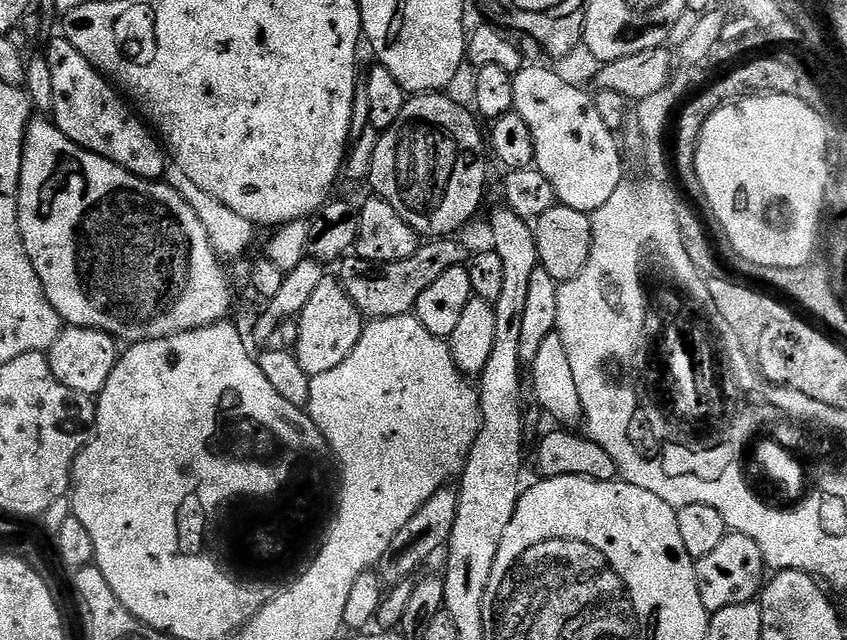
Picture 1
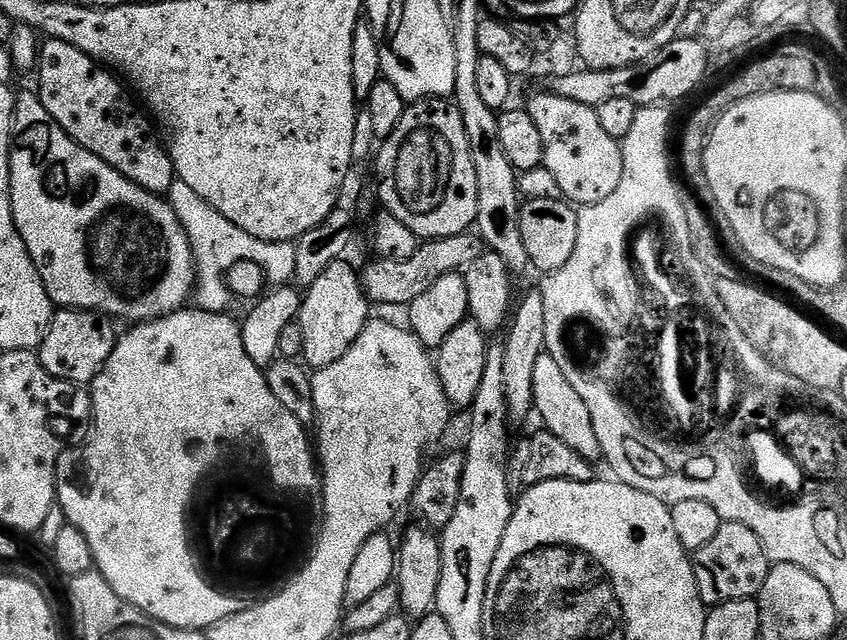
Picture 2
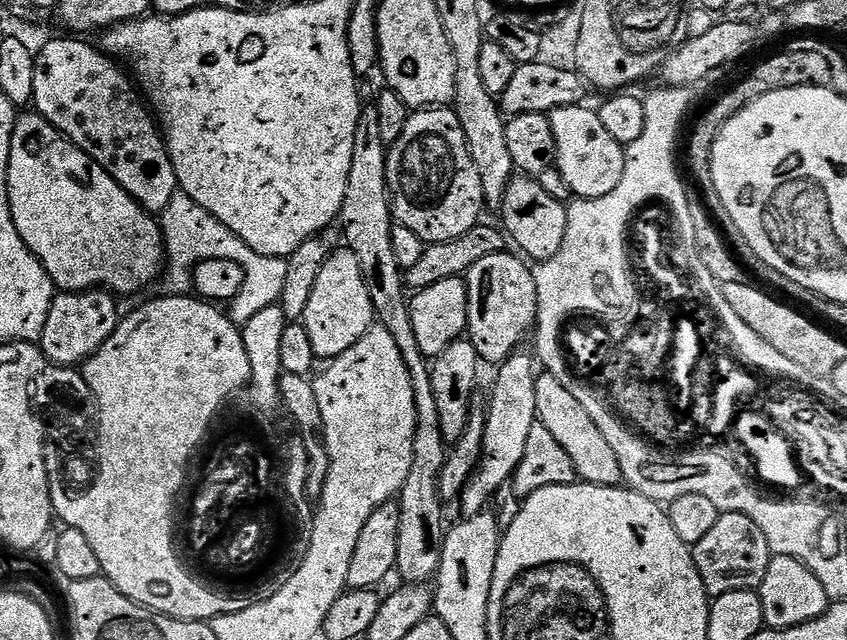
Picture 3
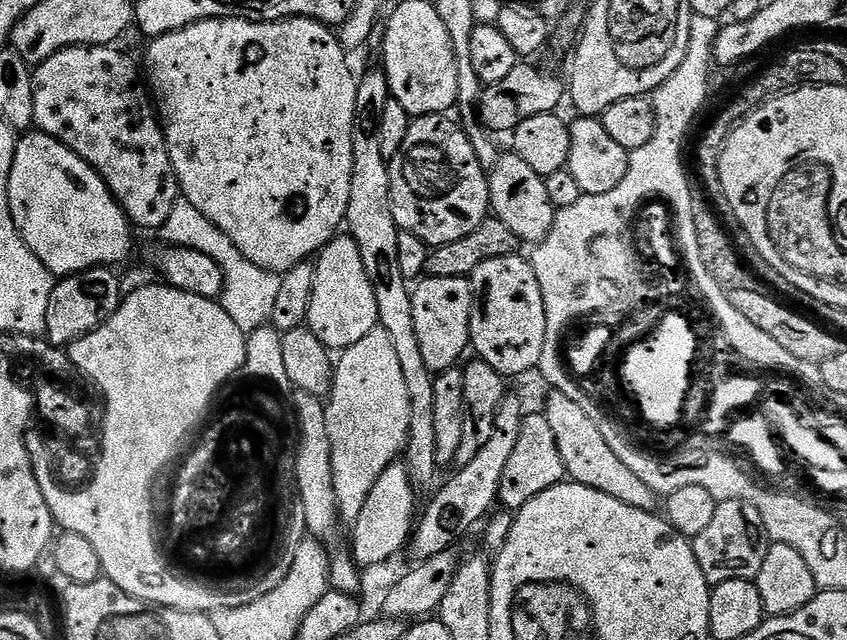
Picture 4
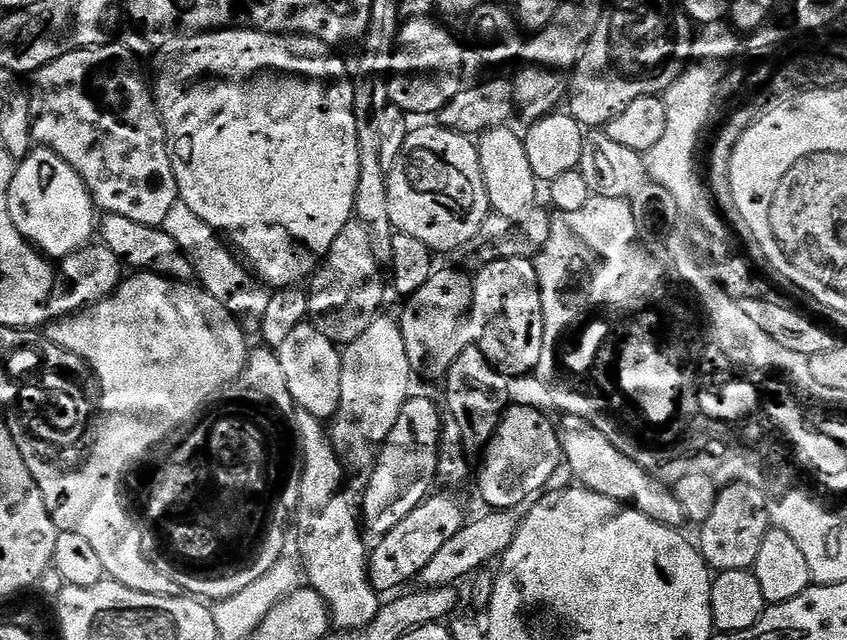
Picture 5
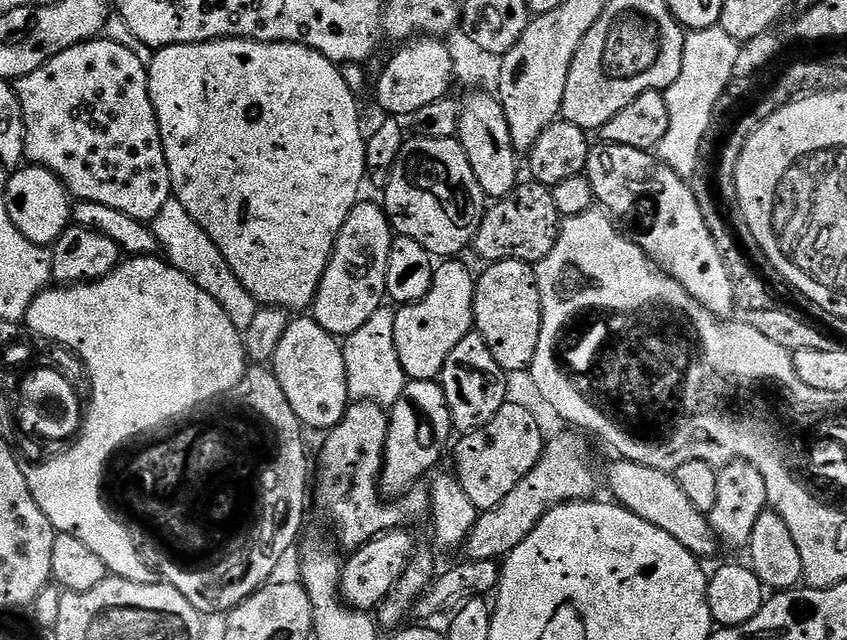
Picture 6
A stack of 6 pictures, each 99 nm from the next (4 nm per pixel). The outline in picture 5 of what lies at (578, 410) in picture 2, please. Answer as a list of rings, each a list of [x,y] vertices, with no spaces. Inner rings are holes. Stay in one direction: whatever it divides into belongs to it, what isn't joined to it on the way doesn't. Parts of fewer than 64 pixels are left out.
[[[561,415],[559,419],[560,454],[579,487],[589,488],[620,504],[627,504],[629,508],[636,508],[646,514],[646,518],[654,518],[654,522],[662,522],[671,528],[679,529],[685,523],[682,506],[678,506],[678,498],[674,498],[665,481],[656,479],[643,463],[626,458],[626,454],[611,445],[586,418]]]

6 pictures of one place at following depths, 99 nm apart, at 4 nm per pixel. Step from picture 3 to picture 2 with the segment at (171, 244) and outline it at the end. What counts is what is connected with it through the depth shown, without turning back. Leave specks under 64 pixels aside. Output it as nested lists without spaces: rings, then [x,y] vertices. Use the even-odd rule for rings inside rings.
[[[173,180],[170,190],[166,194],[168,205],[178,214],[178,222],[186,230],[190,238],[192,253],[196,259],[196,287],[194,289],[195,307],[203,312],[224,312],[227,309],[230,293],[228,291],[229,270],[234,262],[258,262],[266,274],[269,285],[288,286],[295,281],[294,265],[298,263],[296,245],[292,242],[262,242],[254,238],[254,234],[246,234],[230,218],[222,218],[206,198],[200,197],[186,182]]]

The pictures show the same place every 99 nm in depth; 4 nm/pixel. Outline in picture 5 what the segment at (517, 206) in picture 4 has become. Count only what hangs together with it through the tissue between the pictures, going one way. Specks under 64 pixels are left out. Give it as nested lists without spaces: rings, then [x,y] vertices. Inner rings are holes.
[[[508,126],[489,129],[479,137],[478,147],[489,209],[511,220],[520,220],[533,211],[538,181],[534,170],[530,170],[530,161],[526,159],[523,139],[515,136],[510,129]]]

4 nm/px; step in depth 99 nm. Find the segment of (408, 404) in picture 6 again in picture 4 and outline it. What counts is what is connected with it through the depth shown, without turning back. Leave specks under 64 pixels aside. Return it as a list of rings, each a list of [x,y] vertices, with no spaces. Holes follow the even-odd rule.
[[[397,462],[382,470],[378,482],[374,482],[374,490],[370,490],[370,494],[366,494],[366,502],[362,502],[362,514],[358,514],[351,525],[350,555],[361,569],[376,568],[379,564],[394,559],[403,548],[405,551],[414,531],[414,517],[417,515],[416,492],[418,488],[412,483],[407,463]]]

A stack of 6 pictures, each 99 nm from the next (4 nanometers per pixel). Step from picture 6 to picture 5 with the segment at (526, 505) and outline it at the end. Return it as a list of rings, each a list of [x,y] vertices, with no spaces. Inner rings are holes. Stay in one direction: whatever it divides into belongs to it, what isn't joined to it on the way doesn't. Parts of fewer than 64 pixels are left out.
[[[492,510],[487,514],[489,516],[484,516],[481,520],[474,521],[473,524],[472,521],[465,523],[464,529],[458,534],[454,534],[454,538],[450,538],[446,542],[446,546],[442,546],[442,550],[438,550],[438,554],[434,554],[434,558],[430,558],[430,562],[426,562],[426,566],[420,571],[418,577],[419,583],[423,587],[446,588],[455,585],[457,583],[455,580],[479,573],[483,569],[480,567],[487,560],[494,559],[493,561],[495,561],[497,558],[503,557],[510,542],[514,542],[521,517],[512,510]]]

